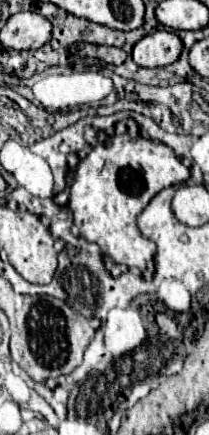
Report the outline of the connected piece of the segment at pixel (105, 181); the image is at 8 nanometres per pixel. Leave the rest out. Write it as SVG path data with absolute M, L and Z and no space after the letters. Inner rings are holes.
M128 133L116 135L110 143L96 145L76 169L70 189L68 207L74 213L74 223L86 241L94 241L110 255L114 263L144 269L154 257L156 245L138 235L136 217L148 201L170 185L188 181L188 167L164 143L154 143L144 137L130 137Z

